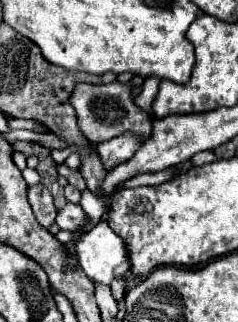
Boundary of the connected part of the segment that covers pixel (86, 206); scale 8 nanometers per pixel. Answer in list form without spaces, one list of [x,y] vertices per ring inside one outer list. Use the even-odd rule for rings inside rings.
[[[87,189],[87,191],[83,191],[81,207],[83,207],[83,211],[89,215],[89,219],[91,219],[91,227],[93,227],[93,225],[97,225],[97,223],[101,221],[103,211],[105,211],[105,203],[103,203],[103,199],[101,199],[99,195],[91,193],[89,189]]]

